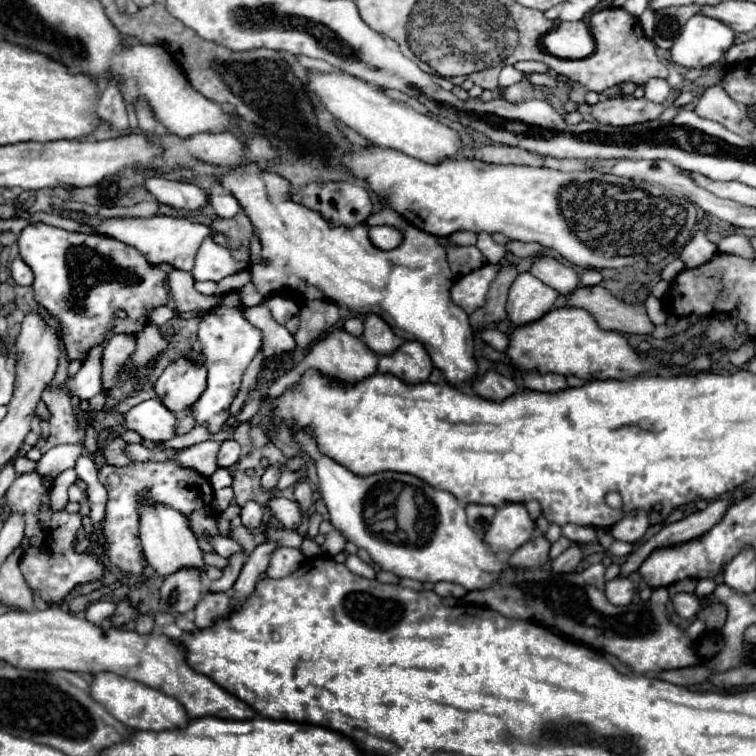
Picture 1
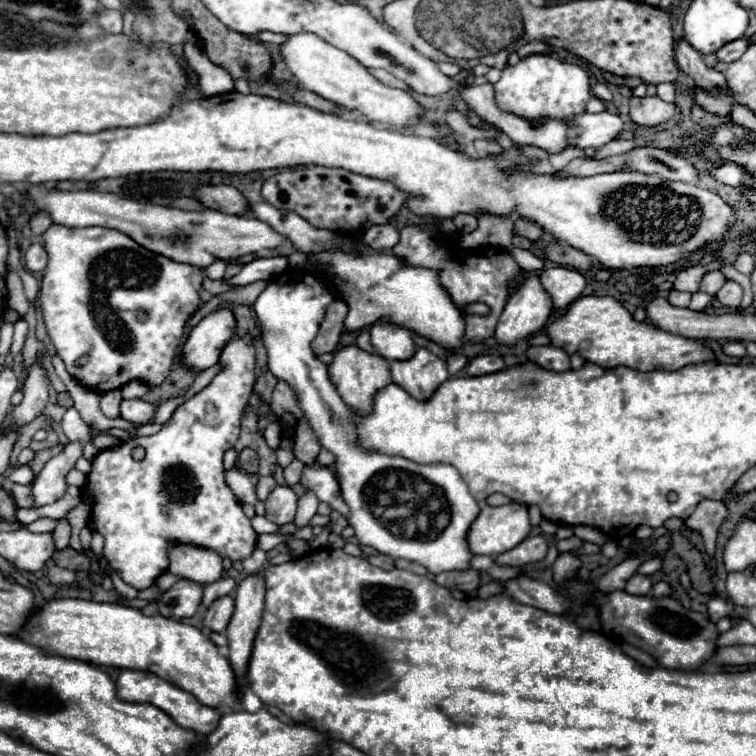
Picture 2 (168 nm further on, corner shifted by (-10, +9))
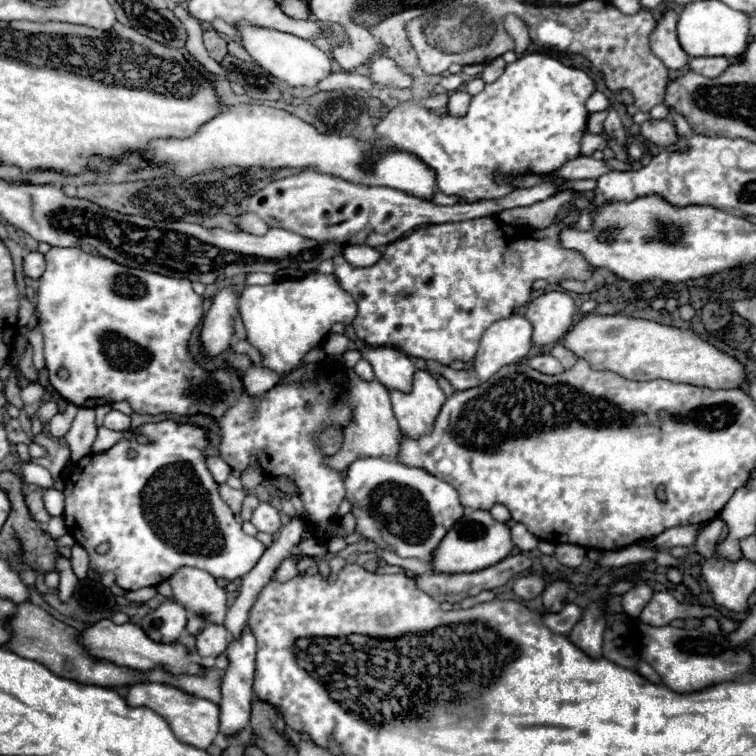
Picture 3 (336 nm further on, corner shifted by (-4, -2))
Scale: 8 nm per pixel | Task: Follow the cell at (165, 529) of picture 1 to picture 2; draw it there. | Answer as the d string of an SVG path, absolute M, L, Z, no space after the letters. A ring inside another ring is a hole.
M196 546L172 548L168 570L178 578L194 580L196 584L212 584L224 576L222 558L212 550Z

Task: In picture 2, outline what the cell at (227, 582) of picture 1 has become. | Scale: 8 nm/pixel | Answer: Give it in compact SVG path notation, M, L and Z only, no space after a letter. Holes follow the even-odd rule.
M222 578L210 586L204 586L204 596L202 596L202 606L208 608L216 598L228 596L232 594L232 590L236 588L236 582L232 578Z

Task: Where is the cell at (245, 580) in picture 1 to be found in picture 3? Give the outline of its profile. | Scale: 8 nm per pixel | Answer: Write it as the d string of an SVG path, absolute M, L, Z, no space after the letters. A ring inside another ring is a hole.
M246 627L242 631L242 635L234 641L230 641L230 645L226 647L226 655L228 655L228 667L222 675L222 701L220 701L220 733L224 735L234 735L242 729L248 727L248 719L250 719L250 707L252 707L252 679L254 679L254 655L256 655L256 639L250 631L250 627Z

